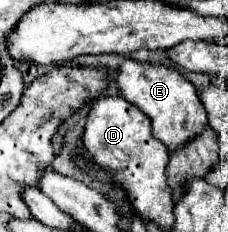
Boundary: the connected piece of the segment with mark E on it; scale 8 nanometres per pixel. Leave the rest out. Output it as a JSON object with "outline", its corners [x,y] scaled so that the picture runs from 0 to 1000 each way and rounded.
{"outline":[[[561,254],[535,263],[509,306],[509,366],[553,435],[605,453],[667,513],[675,591],[702,599],[746,651],[860,591],[912,530],[912,496],[886,461],[886,435],[868,427],[860,375],[763,289]]]}

